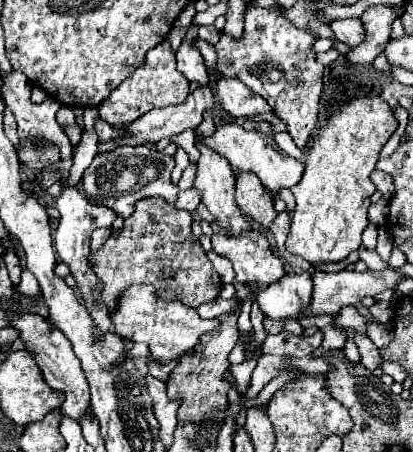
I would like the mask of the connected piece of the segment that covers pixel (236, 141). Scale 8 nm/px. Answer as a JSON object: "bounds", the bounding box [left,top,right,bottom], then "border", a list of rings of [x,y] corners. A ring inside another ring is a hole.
{"bounds":[202,122,304,192],"border":[[[224,122],[216,126],[216,130],[210,136],[202,136],[202,144],[216,150],[218,154],[224,154],[224,158],[228,160],[234,172],[254,172],[270,192],[278,192],[284,186],[292,188],[304,172],[304,164],[284,154],[274,144],[268,144],[266,134],[256,132],[256,130],[244,130],[244,126],[238,126],[236,122]]]}

